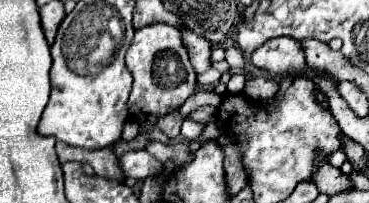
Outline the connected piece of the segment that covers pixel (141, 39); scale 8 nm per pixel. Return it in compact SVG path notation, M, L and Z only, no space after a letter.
M155 23L155 25L147 25L143 29L135 31L135 37L125 55L125 63L133 75L133 89L131 89L127 105L131 109L131 115L135 115L135 119L141 123L143 133L139 137L135 137L133 141L115 143L117 155L121 155L125 151L133 151L133 149L145 149L145 145L149 141L145 137L147 127L151 123L155 123L159 117L163 117L165 113L169 113L173 109L177 111L197 87L195 69L189 63L187 49L181 39L181 31L171 25Z

